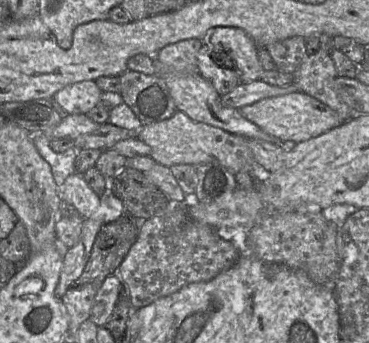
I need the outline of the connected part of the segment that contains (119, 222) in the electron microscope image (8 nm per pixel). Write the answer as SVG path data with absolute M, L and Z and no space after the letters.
M125 212L116 220L103 224L95 237L82 274L71 287L84 284L100 287L119 268L136 242L139 230L134 224L134 217Z

